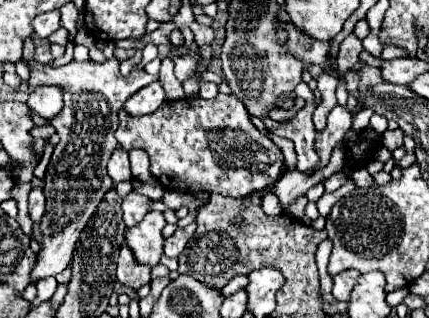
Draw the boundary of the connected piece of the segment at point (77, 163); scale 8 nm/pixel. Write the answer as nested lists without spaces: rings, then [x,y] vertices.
[[[31,39],[25,41],[23,59],[29,63],[31,71],[27,85],[61,87],[65,101],[57,117],[51,119],[51,125],[57,129],[61,141],[55,145],[51,163],[45,173],[43,193],[47,197],[47,211],[41,219],[43,247],[37,255],[37,265],[31,273],[33,281],[37,281],[49,275],[57,275],[65,267],[69,267],[83,225],[87,225],[99,201],[103,201],[107,189],[113,189],[113,181],[107,173],[107,161],[111,159],[111,153],[117,147],[115,141],[115,131],[119,125],[117,111],[123,107],[125,99],[129,99],[135,91],[149,85],[157,77],[149,75],[143,69],[135,69],[129,73],[129,77],[123,77],[119,73],[119,61],[115,57],[105,61],[103,65],[91,61],[85,63],[71,61],[63,67],[47,67],[35,61],[35,45]]]

